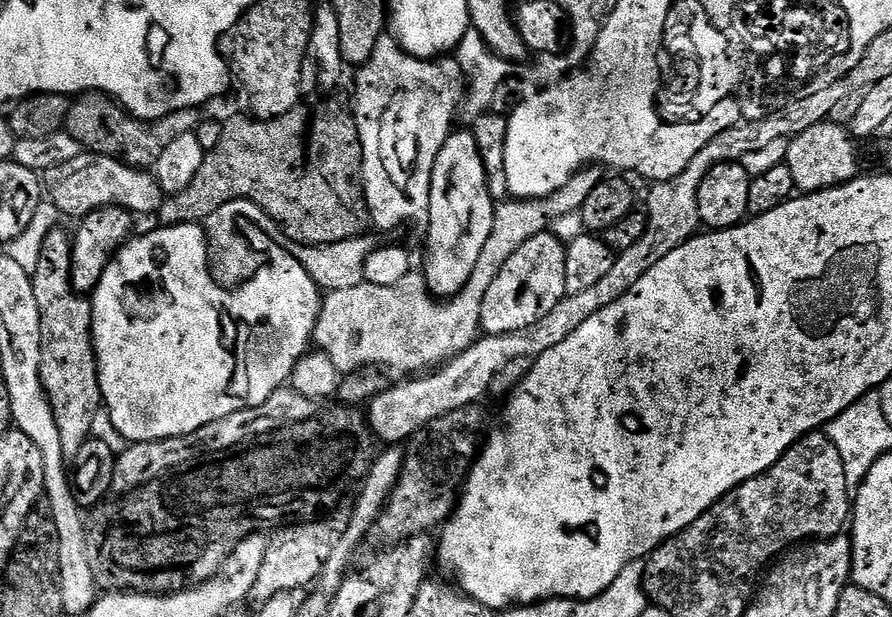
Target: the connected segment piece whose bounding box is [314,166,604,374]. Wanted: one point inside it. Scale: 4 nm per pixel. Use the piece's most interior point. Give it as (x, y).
(403, 327)

